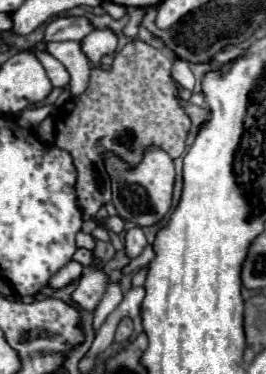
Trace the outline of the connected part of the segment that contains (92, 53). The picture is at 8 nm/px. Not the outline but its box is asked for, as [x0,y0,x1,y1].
[82,28,118,64]

